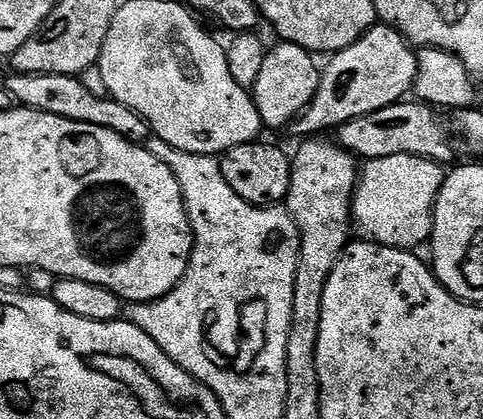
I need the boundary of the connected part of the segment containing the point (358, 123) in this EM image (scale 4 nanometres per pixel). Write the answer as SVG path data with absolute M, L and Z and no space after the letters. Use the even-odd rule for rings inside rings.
M401 100L373 114L345 122L339 127L338 141L344 149L360 160L409 154L448 164L456 154L455 148L452 147L454 134L449 123L445 119L443 122L436 114L439 113L433 107L419 100Z

